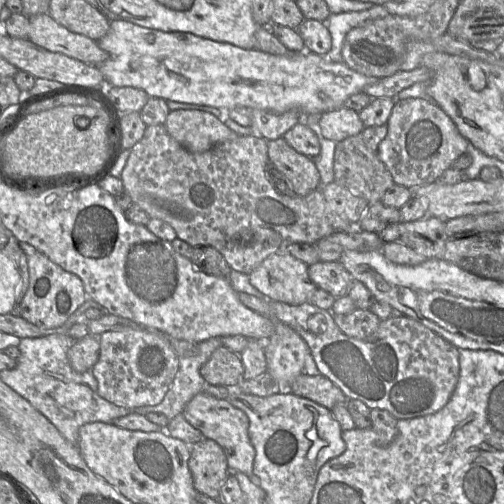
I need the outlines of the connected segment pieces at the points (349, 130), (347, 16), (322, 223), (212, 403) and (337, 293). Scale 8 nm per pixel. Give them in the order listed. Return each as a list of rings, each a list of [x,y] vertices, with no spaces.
[[[346,107],[323,113],[319,118],[319,136],[336,143],[361,134],[364,128],[359,113]]]
[[[375,5],[364,11],[331,14],[326,25],[332,38],[332,47],[325,57],[334,63],[343,62],[342,47],[347,33],[353,28],[366,25],[388,15],[390,14],[383,5]]]
[[[158,124],[147,126],[141,140],[132,147],[121,180],[123,192],[150,218],[170,224],[177,237],[192,247],[216,248],[233,270],[245,274],[251,273],[270,255],[287,252],[292,243],[314,245],[334,233],[353,231],[356,225],[331,209],[321,189],[306,196],[278,192],[266,177],[268,163],[268,141],[260,136],[237,135],[205,152],[193,153],[174,140],[165,125]]]
[[[202,391],[188,402],[182,413],[204,437],[216,441],[223,448],[230,471],[243,472],[258,485],[258,478],[253,475],[255,449],[248,434],[249,419],[241,409],[234,407],[227,399],[218,399]]]
[[[339,261],[312,264],[308,266],[308,275],[318,288],[335,298],[346,295],[353,282],[351,274]]]

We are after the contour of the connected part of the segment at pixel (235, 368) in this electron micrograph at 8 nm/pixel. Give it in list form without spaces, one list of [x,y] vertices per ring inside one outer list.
[[[221,345],[201,366],[200,374],[208,385],[237,386],[242,379],[243,363],[239,354]]]

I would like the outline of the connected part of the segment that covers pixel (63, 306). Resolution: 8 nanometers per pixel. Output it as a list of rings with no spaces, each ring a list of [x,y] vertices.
[[[19,243],[28,261],[29,283],[21,301],[21,313],[29,323],[44,329],[61,329],[66,320],[88,297],[82,280],[51,261],[27,243]]]

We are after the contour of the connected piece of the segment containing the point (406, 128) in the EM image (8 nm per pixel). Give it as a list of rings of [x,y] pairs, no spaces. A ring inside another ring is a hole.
[[[423,98],[396,99],[387,129],[377,155],[391,173],[394,183],[409,189],[437,181],[467,151],[469,143],[439,105]]]

